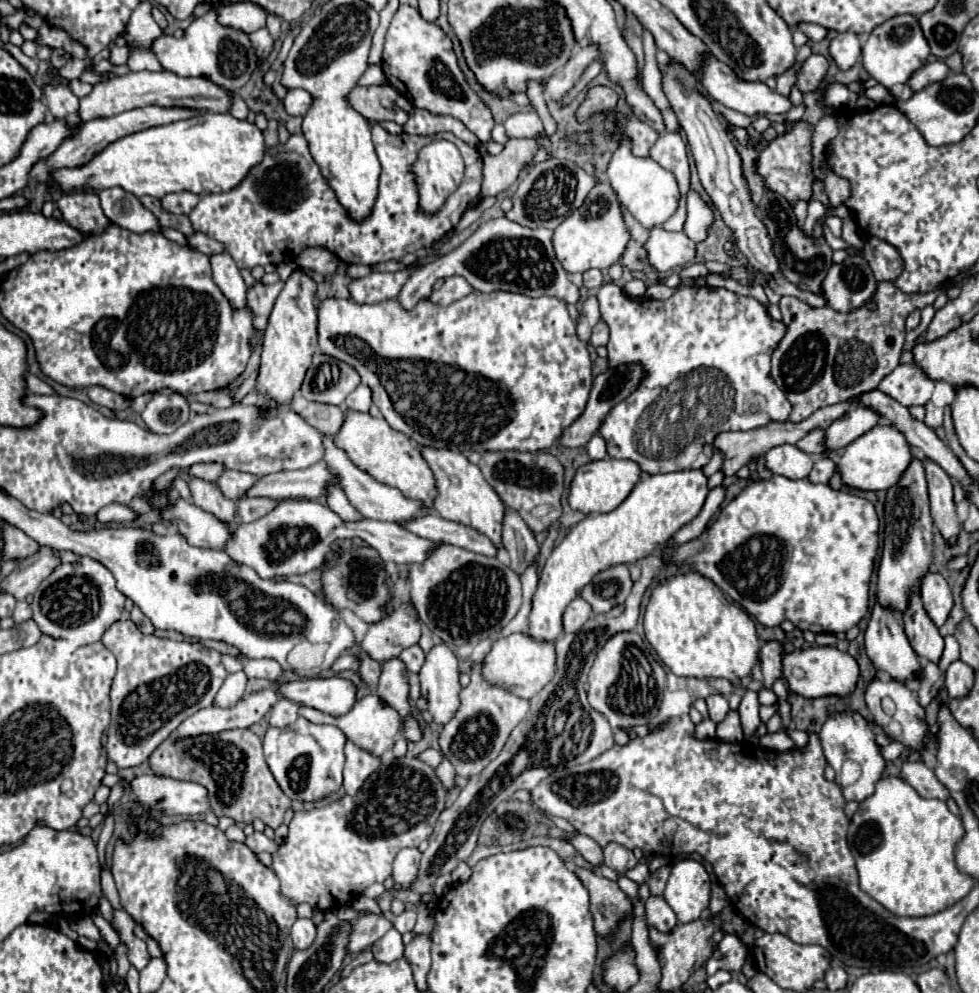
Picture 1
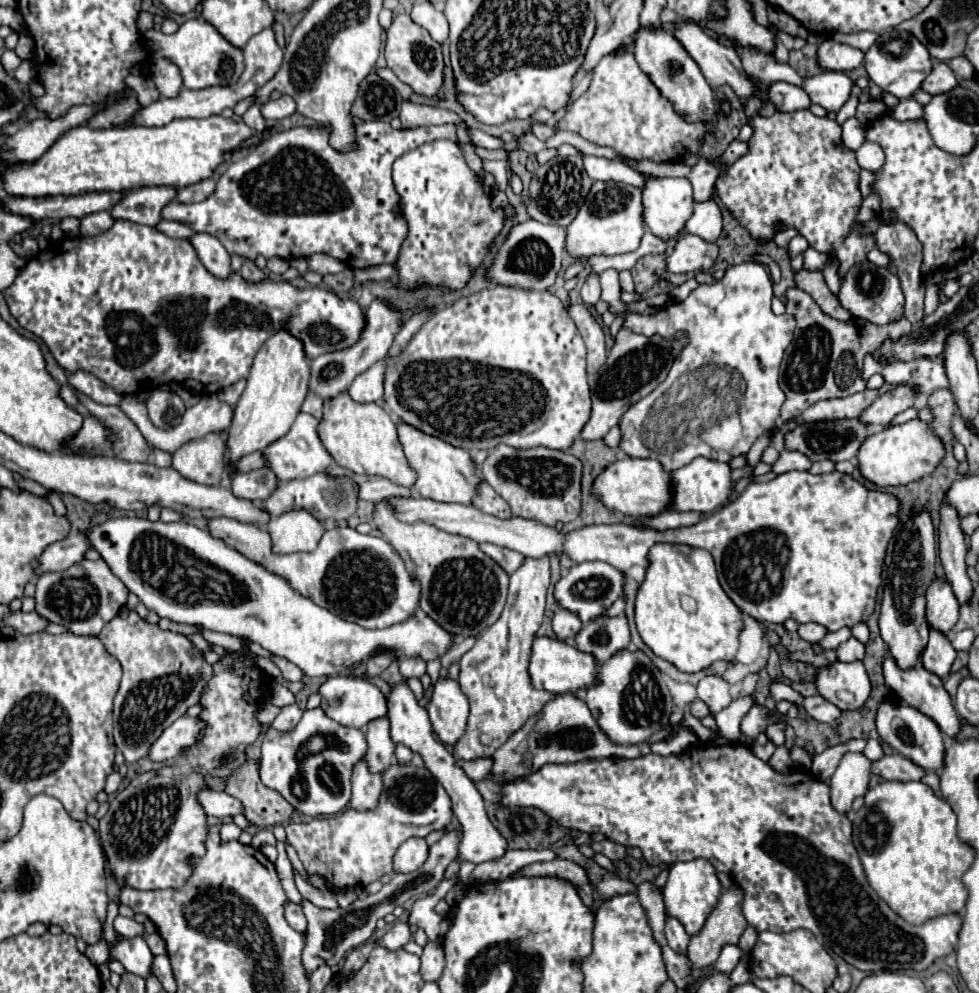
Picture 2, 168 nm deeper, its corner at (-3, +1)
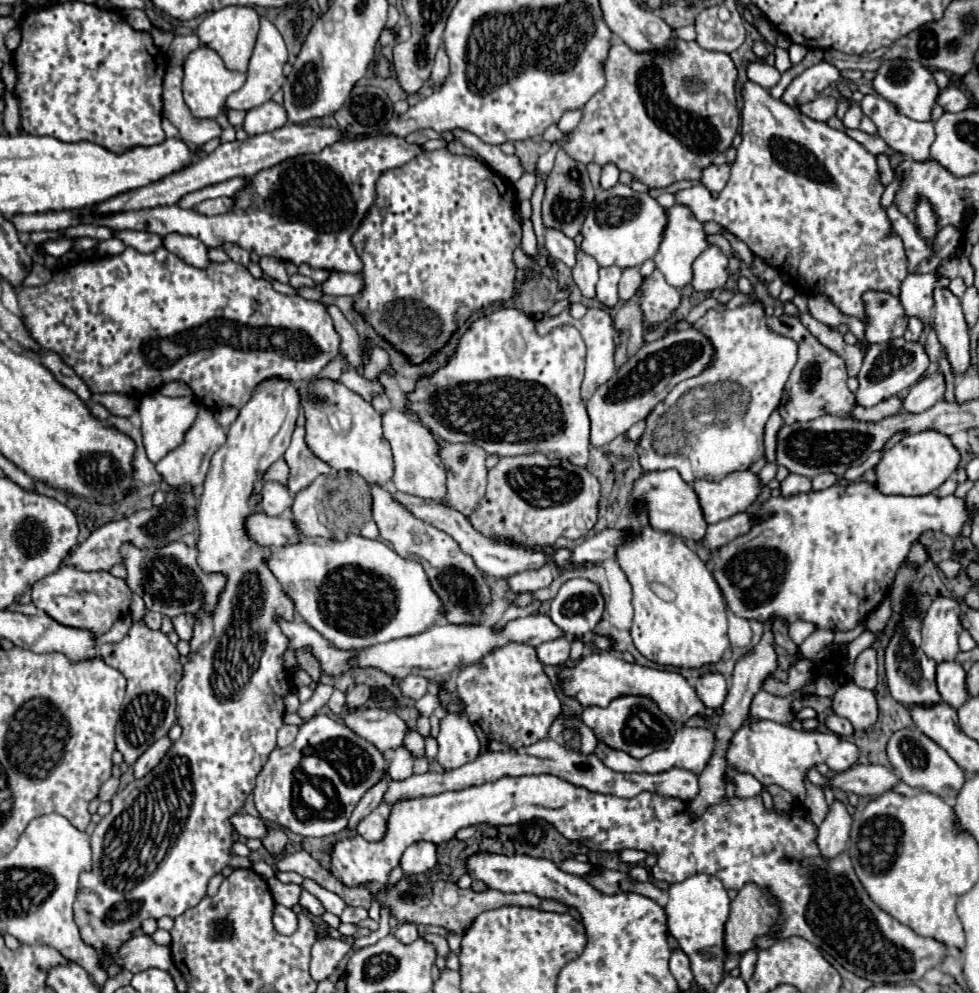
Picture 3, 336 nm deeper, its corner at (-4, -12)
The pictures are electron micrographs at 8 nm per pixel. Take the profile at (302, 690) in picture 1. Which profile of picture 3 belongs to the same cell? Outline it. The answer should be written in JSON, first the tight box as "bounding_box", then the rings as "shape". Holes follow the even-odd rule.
{"bounding_box":[329,690,409,752],"shape":[[[335,690],[331,694],[329,708],[335,714],[339,714],[353,732],[369,740],[381,752],[401,748],[405,740],[405,732],[409,732],[409,726],[393,710],[361,708],[361,710],[351,712],[345,706],[345,692],[341,690]]]}

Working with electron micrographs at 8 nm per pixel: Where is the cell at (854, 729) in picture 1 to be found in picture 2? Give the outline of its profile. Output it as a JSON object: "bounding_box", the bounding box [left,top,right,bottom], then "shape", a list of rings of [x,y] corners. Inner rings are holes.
{"bounding_box":[830,753,872,813],"shape":[[[844,753],[836,773],[830,779],[832,805],[840,813],[852,811],[852,801],[868,791],[872,761],[864,753]]]}

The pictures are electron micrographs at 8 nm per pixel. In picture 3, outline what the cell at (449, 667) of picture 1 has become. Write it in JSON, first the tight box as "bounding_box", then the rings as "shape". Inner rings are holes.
{"bounding_box":[437,714,481,770],"shape":[[[447,714],[441,720],[437,744],[437,762],[443,766],[443,770],[461,768],[481,754],[481,744],[465,714]]]}

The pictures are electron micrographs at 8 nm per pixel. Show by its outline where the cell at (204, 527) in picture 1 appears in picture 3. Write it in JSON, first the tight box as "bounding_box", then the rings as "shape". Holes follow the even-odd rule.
{"bounding_box":[267,534,445,650],"shape":[[[351,534],[341,542],[299,542],[293,546],[285,546],[277,552],[273,550],[267,566],[277,576],[283,590],[293,598],[299,616],[311,628],[321,632],[321,636],[325,636],[335,648],[341,650],[369,648],[373,644],[389,642],[395,638],[415,636],[425,632],[425,628],[431,628],[441,618],[445,618],[441,598],[433,592],[423,566],[415,560],[405,560],[397,556],[397,552],[393,552],[393,548],[389,548],[381,540],[369,540]]]}

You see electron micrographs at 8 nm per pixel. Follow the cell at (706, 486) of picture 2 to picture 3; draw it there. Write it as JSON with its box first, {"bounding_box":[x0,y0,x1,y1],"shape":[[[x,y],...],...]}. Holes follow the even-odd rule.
{"bounding_box":[693,470,761,524],"shape":[[[751,470],[731,472],[723,480],[697,480],[693,490],[699,496],[705,520],[709,524],[721,522],[733,514],[745,512],[759,496],[761,482]]]}

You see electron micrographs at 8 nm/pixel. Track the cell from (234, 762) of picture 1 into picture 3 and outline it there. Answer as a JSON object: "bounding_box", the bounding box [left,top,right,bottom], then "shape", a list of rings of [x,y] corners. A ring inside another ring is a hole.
{"bounding_box":[263,828,287,858],"shape":[[[269,828],[269,832],[267,832],[267,836],[263,838],[263,846],[265,846],[265,850],[273,856],[273,858],[277,858],[277,856],[281,856],[283,852],[285,852],[285,846],[287,846],[287,834],[281,830],[281,828]]]}

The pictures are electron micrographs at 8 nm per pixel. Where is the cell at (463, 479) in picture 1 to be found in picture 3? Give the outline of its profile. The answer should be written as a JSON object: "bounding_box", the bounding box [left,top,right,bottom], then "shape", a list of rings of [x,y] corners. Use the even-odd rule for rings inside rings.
{"bounding_box":[383,410,445,502],"shape":[[[387,410],[383,414],[383,432],[393,450],[393,488],[405,494],[431,498],[437,502],[445,502],[445,466],[437,456],[437,442],[429,428],[411,420],[407,414],[397,410]]]}

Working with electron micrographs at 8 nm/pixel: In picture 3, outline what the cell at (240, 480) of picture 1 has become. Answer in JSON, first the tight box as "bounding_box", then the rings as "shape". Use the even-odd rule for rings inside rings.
{"bounding_box":[261,482,293,516],"shape":[[[265,482],[261,510],[269,516],[281,516],[293,506],[291,492],[279,482]]]}

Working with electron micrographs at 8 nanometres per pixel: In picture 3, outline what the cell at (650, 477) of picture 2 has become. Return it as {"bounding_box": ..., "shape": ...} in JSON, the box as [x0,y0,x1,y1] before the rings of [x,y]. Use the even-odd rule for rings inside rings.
{"bounding_box":[631,470,707,540],"shape":[[[665,470],[665,472],[647,472],[635,482],[631,502],[643,502],[643,508],[649,512],[649,522],[657,530],[673,532],[685,540],[701,540],[705,536],[707,522],[701,512],[701,504],[697,500],[697,494],[693,492],[693,486],[687,484],[677,470]]]}

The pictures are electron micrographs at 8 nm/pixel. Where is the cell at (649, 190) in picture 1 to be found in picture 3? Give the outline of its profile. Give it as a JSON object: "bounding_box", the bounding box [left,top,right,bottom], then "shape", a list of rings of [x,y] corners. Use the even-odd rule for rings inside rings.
{"bounding_box":[653,204,709,290],"shape":[[[677,204],[673,208],[667,210],[667,228],[665,228],[665,234],[663,234],[663,242],[653,258],[657,270],[663,272],[665,280],[677,288],[677,290],[683,290],[685,286],[691,284],[693,280],[693,260],[709,246],[707,242],[707,232],[703,228],[703,224],[693,216],[693,212],[689,212],[689,208]]]}

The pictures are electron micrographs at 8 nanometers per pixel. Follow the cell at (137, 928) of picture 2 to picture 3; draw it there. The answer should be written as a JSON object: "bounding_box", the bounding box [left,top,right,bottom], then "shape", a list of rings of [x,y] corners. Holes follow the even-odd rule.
{"bounding_box":[119,934,173,972],"shape":[[[147,934],[133,936],[119,950],[119,964],[129,972],[143,972],[149,968],[169,970],[173,966],[173,956],[169,946],[159,946]]]}

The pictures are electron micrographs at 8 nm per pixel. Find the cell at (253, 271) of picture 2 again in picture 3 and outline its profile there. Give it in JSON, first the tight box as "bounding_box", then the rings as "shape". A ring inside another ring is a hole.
{"bounding_box":[221,244,249,266],"shape":[[[225,244],[225,248],[221,248],[233,262],[239,262],[243,266],[249,264],[249,252],[245,252],[245,248],[237,248],[237,244]]]}

